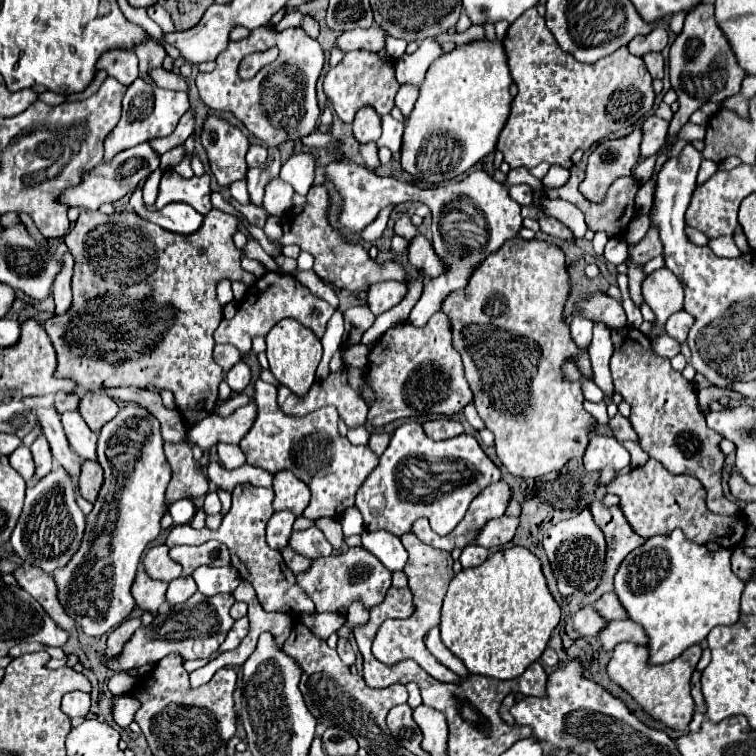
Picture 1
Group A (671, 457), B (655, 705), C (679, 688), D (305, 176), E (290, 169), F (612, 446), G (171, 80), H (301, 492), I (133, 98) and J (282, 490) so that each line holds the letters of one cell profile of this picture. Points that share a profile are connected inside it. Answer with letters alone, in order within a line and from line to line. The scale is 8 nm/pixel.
A
B C
D E
F
G
H J
I

